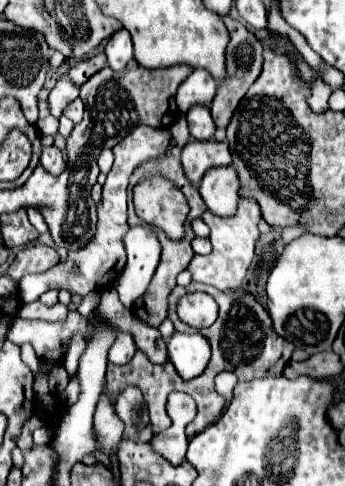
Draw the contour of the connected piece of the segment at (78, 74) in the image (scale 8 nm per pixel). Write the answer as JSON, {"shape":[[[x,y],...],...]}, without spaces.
{"shape":[[[98,53],[98,55],[94,55],[94,57],[90,57],[90,59],[78,61],[78,63],[70,69],[68,77],[70,77],[76,85],[82,85],[82,83],[86,83],[86,81],[92,77],[92,73],[98,73],[98,71],[104,69],[104,67],[106,67],[106,55],[104,55],[104,53]]]}

